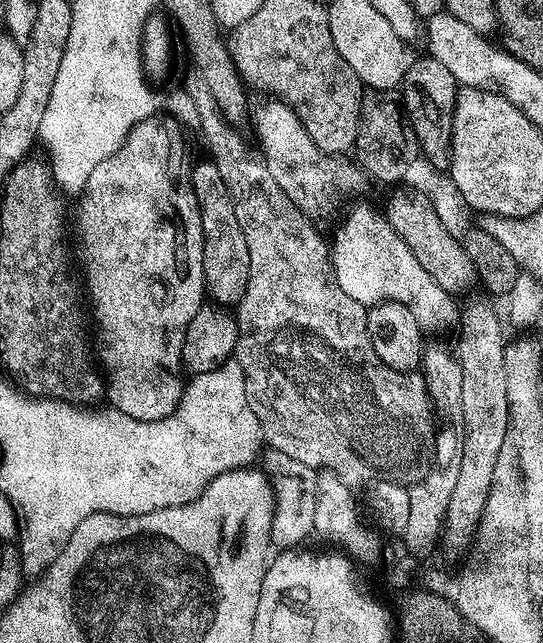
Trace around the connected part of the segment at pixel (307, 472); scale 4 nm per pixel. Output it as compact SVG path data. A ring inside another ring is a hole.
M267 449L261 455L260 466L264 476L269 481L273 496L269 543L278 550L290 550L299 547L300 542L304 541L310 534L313 535L316 527L314 504L317 502L317 469L287 457L282 451L272 449Z

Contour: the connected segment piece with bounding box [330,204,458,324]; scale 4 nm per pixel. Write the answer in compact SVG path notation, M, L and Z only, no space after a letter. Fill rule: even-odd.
M360 204L344 220L344 225L340 228L340 233L330 244L330 255L332 258L332 268L336 272L336 281L354 302L371 306L374 304L385 304L387 300L393 300L396 304L406 306L410 314L421 322L433 320L436 324L448 324L455 321L458 316L458 304L451 292L442 290L426 270L422 270L422 265L418 263L418 258L414 258L414 250L402 242L402 238L390 226L387 215L376 208L371 208L368 204Z

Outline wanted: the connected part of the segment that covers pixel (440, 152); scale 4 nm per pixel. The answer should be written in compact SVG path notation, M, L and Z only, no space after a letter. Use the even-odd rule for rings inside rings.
M431 58L424 60L413 59L408 65L408 72L402 81L402 103L414 134L418 138L418 146L423 159L429 160L438 171L447 173L452 166L452 131L454 130L454 106L456 105L456 94L458 85L454 74L442 66L442 62Z

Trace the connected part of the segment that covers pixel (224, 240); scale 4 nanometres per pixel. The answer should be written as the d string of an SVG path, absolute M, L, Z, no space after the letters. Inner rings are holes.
M211 162L193 163L192 189L200 207L200 225L204 235L202 270L207 295L211 299L213 296L217 300L213 301L220 306L239 305L240 299L246 294L250 250L246 250L246 238L242 235L242 226L238 226L238 218L234 218L234 202L230 198L230 190L226 190L226 182L218 166Z

